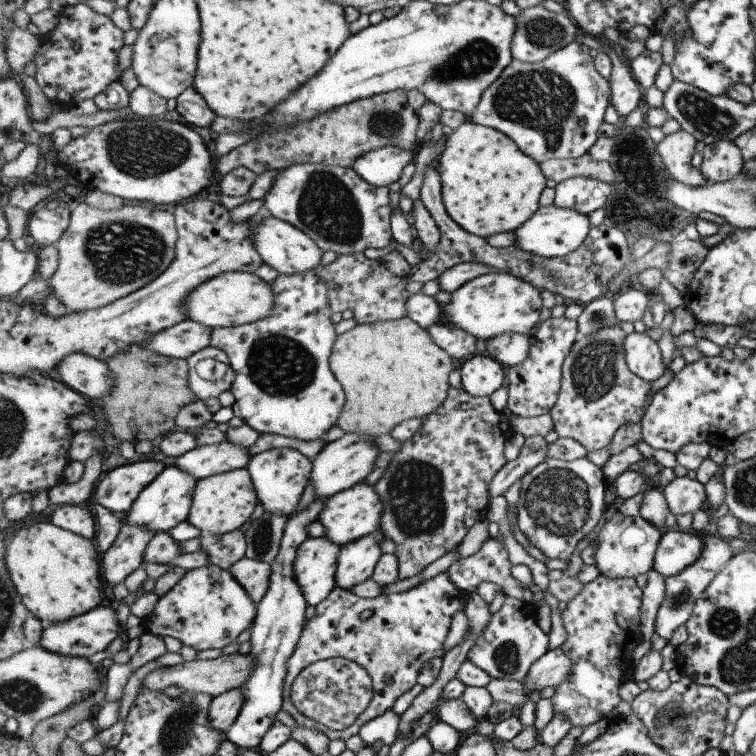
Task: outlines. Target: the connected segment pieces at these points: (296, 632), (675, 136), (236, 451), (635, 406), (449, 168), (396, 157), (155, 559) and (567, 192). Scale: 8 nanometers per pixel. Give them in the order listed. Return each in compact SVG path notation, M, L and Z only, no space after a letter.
M317 498L306 509L289 519L276 562L272 565L272 581L268 595L258 605L258 614L251 628L251 648L248 654L254 660L255 669L253 674L249 674L247 682L243 682L243 686L239 687L239 690L244 692L245 705L241 708L236 723L227 732L228 740L241 748L259 751L264 737L276 723L275 718L283 707L289 660L296 652L305 624L308 623L305 618L305 612L309 608L308 601L305 600L295 576L297 550L310 538L309 524L313 524L313 520L319 521L325 502L323 498Z
M682 128L679 132L664 136L655 146L657 154L663 159L663 164L676 180L689 186L705 186L708 181L700 168L693 166L695 144L697 138Z
M225 440L219 445L197 446L194 450L175 458L173 466L181 468L183 472L189 472L189 476L199 481L239 468L247 469L249 460L252 460L252 456L247 448Z
M615 320L613 326L607 326L597 334L589 334L578 340L564 363L562 391L559 392L558 402L550 413L554 421L554 430L560 437L570 437L581 442L588 451L611 446L616 433L625 424L641 425L641 420L644 420L648 408L647 400L653 390L653 384L629 370L625 362L625 338L620 320Z
M473 120L465 121L447 138L445 150L436 163L436 169L441 174L443 185L443 204L449 215L467 232L489 239L497 234L516 232L538 211L547 178L541 166L532 156L525 156L520 145L495 128L477 124Z
M388 146L361 153L353 164L355 172L373 184L375 188L391 186L397 182L409 162L414 163L415 154L401 150L399 146Z
M159 533L149 542L145 552L145 564L168 564L171 567L193 569L211 565L209 554L205 550L197 553L183 552L181 543L177 542L170 533Z
M581 176L567 179L555 186L555 205L591 215L606 208L612 187L613 184L593 177Z

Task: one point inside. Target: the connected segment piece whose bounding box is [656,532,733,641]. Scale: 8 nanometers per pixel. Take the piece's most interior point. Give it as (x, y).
(683, 591)

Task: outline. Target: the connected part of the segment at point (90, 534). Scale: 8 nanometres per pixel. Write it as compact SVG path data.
M65 504L57 508L51 515L51 522L84 538L96 538L97 524L91 512L80 505Z

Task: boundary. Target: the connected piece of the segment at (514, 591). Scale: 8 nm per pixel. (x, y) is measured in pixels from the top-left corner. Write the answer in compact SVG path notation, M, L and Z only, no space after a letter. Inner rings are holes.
M489 538L482 544L482 547L476 554L458 559L458 561L452 563L446 571L447 574L449 574L449 578L453 580L453 584L455 584L457 588L461 588L461 590L465 591L467 594L474 593L479 584L490 582L499 585L502 593L506 597L517 598L517 600L533 604L535 593L531 592L529 588L521 586L521 582L513 578L511 568L513 568L513 564L511 564L511 560L509 560L509 550L507 550L497 538Z

